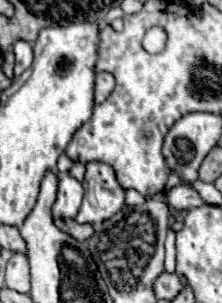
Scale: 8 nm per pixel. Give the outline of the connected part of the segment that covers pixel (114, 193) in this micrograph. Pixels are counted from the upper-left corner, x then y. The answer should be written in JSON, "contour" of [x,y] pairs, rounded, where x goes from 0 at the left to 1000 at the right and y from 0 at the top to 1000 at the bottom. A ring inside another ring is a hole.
{"contour":[[[459,535],[387,541],[378,667],[342,726],[360,739],[432,739],[505,719],[559,680],[559,627],[523,601],[514,561]]]}

